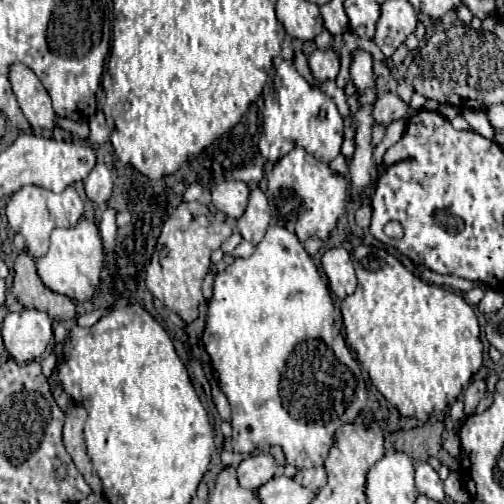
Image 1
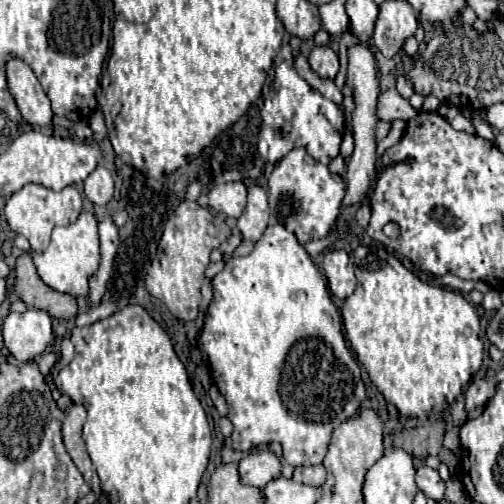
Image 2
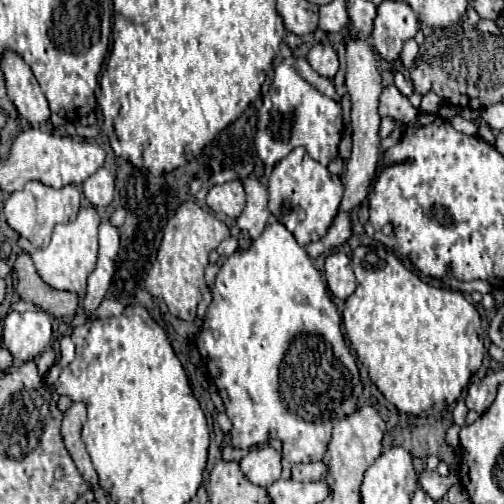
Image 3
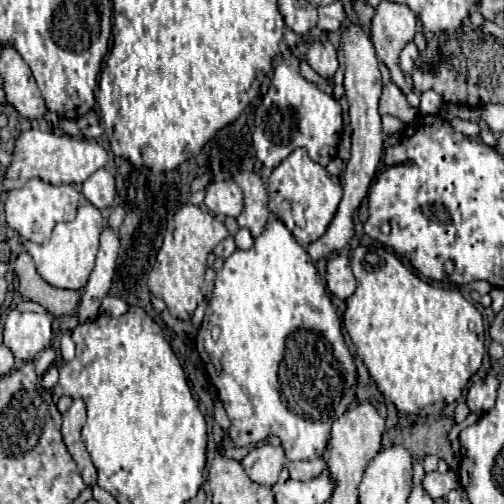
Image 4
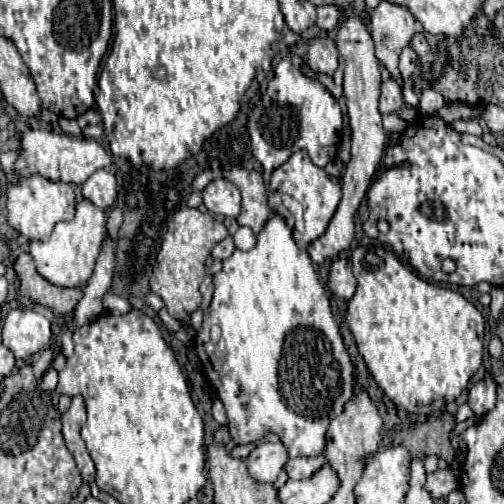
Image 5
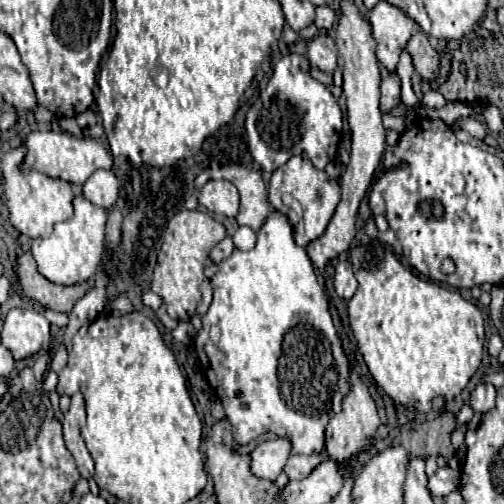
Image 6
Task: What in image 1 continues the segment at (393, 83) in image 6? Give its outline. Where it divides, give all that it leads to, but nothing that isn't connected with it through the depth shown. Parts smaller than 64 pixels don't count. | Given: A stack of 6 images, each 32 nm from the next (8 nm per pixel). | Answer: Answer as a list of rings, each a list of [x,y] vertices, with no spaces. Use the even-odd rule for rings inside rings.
[[[396,92],[380,96],[374,104],[374,118],[378,124],[390,124],[398,118],[410,120],[412,116],[414,116],[414,110]]]

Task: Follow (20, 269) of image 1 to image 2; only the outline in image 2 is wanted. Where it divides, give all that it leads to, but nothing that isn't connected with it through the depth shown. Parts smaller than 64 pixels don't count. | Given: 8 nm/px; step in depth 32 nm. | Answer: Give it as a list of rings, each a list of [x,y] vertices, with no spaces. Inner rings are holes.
[[[20,254],[16,260],[16,294],[28,306],[48,312],[52,318],[74,318],[76,316],[76,296],[52,290],[46,286],[30,258],[30,254]]]

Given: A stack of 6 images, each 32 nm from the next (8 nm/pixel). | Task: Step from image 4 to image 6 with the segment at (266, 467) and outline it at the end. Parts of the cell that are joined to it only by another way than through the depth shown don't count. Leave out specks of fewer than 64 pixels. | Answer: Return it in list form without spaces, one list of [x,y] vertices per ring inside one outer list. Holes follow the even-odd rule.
[[[286,438],[266,440],[252,450],[252,472],[266,480],[276,480],[292,452],[292,444]]]

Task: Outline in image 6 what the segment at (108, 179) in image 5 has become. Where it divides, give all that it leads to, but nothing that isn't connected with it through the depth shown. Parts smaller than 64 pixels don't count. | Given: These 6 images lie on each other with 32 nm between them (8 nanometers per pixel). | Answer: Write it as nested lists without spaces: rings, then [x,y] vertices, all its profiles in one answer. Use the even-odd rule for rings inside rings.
[[[96,170],[84,184],[84,196],[102,208],[112,208],[118,198],[118,178],[110,170]]]

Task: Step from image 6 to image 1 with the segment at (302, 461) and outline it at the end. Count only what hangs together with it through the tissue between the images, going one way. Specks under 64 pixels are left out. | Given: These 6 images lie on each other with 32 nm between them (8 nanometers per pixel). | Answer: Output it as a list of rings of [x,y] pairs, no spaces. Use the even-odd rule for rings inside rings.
[[[318,466],[318,468],[300,468],[296,472],[296,476],[298,476],[298,482],[304,484],[306,488],[320,490],[324,486],[324,480],[326,480],[326,470],[324,470],[324,466]]]

